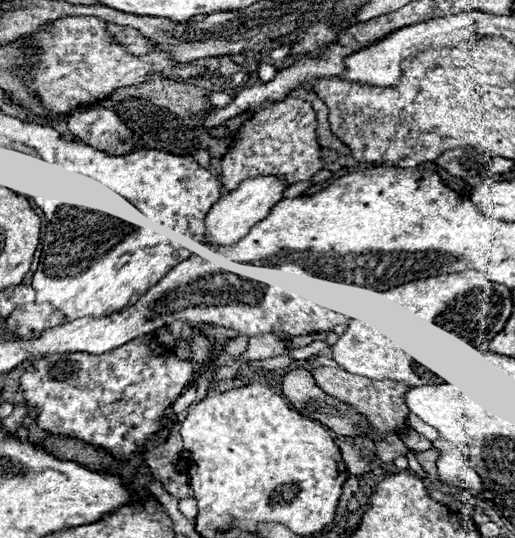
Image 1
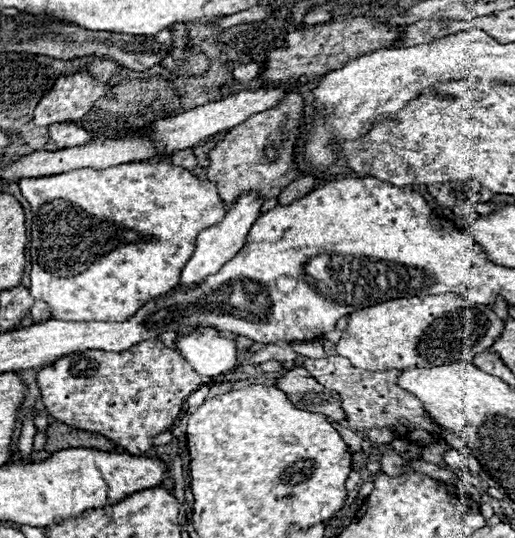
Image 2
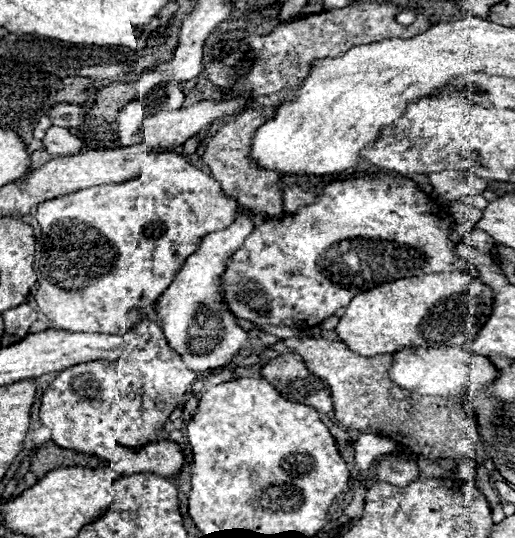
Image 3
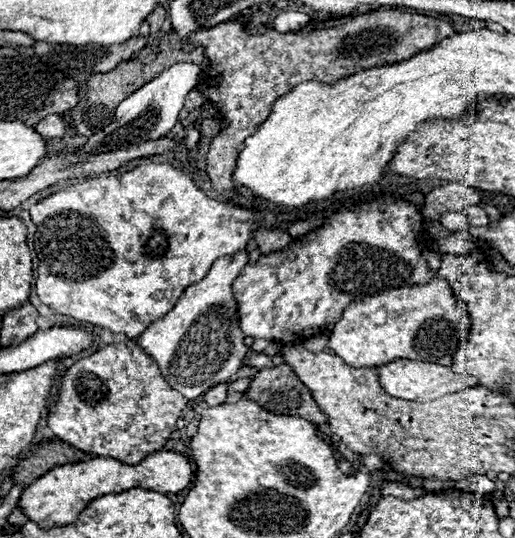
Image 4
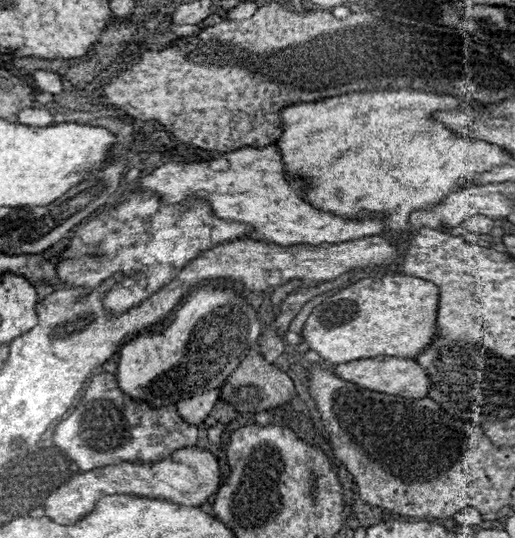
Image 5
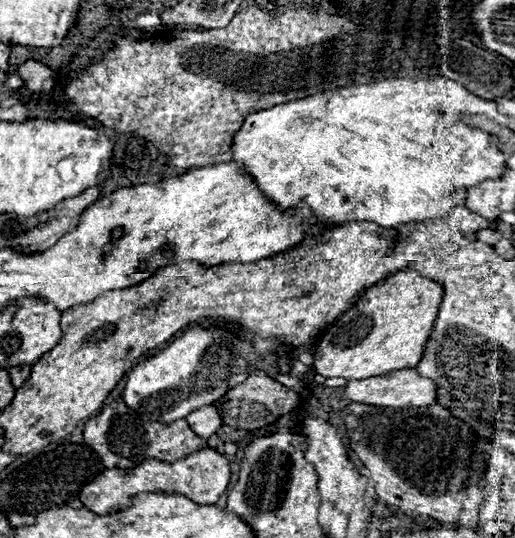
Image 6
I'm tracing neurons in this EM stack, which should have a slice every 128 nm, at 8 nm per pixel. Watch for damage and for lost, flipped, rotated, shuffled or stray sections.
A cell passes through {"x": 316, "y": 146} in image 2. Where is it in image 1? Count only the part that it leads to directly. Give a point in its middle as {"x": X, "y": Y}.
{"x": 381, "y": 64}

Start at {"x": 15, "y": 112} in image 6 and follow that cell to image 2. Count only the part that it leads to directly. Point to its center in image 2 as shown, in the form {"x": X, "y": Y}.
{"x": 68, "y": 136}

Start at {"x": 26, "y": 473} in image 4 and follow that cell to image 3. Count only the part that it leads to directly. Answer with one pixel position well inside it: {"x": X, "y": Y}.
{"x": 50, "y": 457}

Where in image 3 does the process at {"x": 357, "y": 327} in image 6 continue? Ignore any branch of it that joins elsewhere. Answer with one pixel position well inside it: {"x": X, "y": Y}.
{"x": 438, "y": 309}

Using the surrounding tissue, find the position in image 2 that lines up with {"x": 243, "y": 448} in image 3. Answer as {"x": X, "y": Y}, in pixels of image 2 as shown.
{"x": 247, "y": 457}

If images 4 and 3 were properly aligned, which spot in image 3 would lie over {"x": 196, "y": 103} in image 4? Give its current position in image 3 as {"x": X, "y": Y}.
{"x": 199, "y": 93}

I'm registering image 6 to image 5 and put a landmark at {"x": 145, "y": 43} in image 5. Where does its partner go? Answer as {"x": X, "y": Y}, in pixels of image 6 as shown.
{"x": 130, "y": 37}

